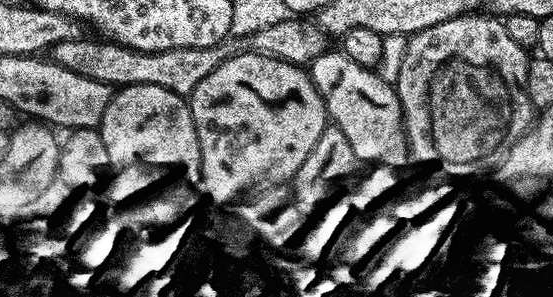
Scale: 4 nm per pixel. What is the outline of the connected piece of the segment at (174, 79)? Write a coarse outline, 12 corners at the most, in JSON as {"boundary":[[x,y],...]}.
{"boundary":[[106,38],[58,42],[57,64],[111,84],[185,98],[234,52],[143,52]]}

